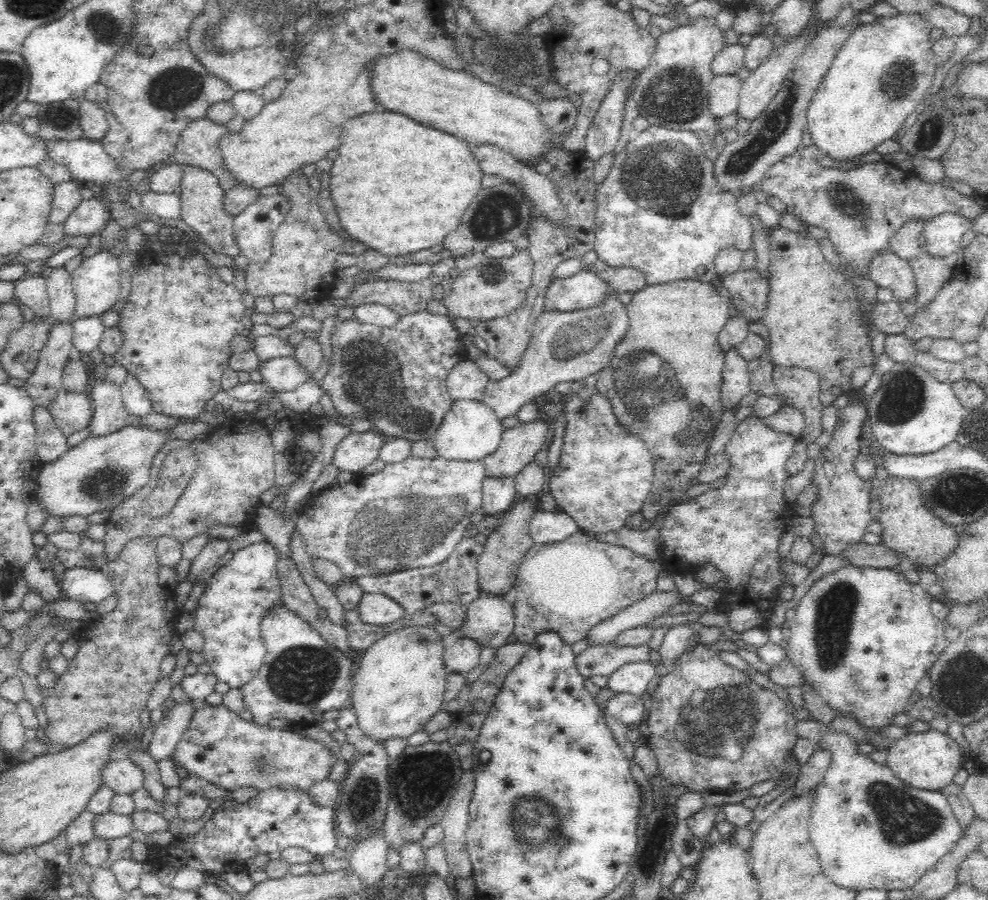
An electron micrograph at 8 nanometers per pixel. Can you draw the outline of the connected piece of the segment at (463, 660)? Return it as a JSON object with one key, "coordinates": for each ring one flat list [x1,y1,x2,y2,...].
{"coordinates":[[464,636,446,640,445,644,443,659,448,673,466,673,478,665,482,647,477,640]]}

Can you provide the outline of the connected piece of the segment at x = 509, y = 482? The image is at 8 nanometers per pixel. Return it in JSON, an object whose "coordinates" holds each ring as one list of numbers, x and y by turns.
{"coordinates":[[485,476,483,480,483,506,485,515,499,516,507,512,518,500,512,477]]}

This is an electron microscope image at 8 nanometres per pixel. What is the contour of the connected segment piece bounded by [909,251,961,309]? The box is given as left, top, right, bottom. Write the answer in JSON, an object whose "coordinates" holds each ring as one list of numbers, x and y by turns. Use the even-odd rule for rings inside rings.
{"coordinates":[[928,251,922,252,909,260,917,286,915,294,915,305,918,309,923,309,935,296,938,291,941,291,942,285,950,278,954,272,956,265,960,262,960,253,950,253,949,255,938,257]]}

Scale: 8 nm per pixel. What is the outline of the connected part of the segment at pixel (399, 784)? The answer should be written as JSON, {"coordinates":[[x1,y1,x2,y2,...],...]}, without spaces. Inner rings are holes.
{"coordinates":[[446,740,437,744,428,741,419,746,407,745,403,752,394,760,388,762,389,778,389,799,388,806,383,822,384,838,389,849,400,852,404,842,421,842,425,830,429,826,439,824,443,819,443,814,450,804,452,796,457,791,457,786,463,773,461,760,452,745]]}

